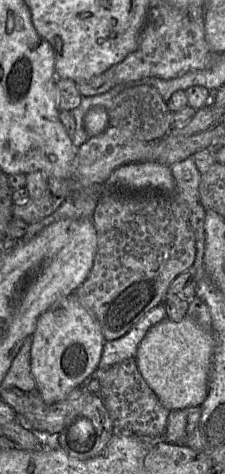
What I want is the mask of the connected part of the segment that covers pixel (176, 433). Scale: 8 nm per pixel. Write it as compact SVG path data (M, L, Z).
M201 407L170 410L164 440L171 444L186 445L201 417Z

